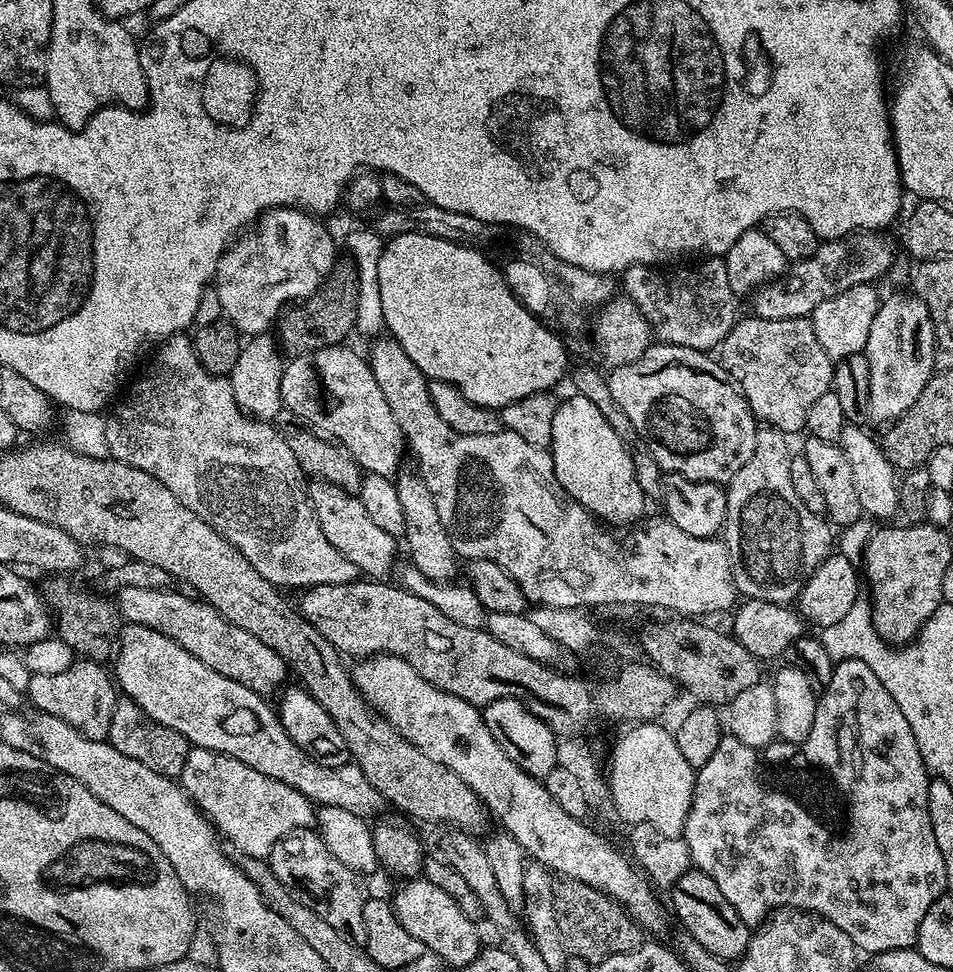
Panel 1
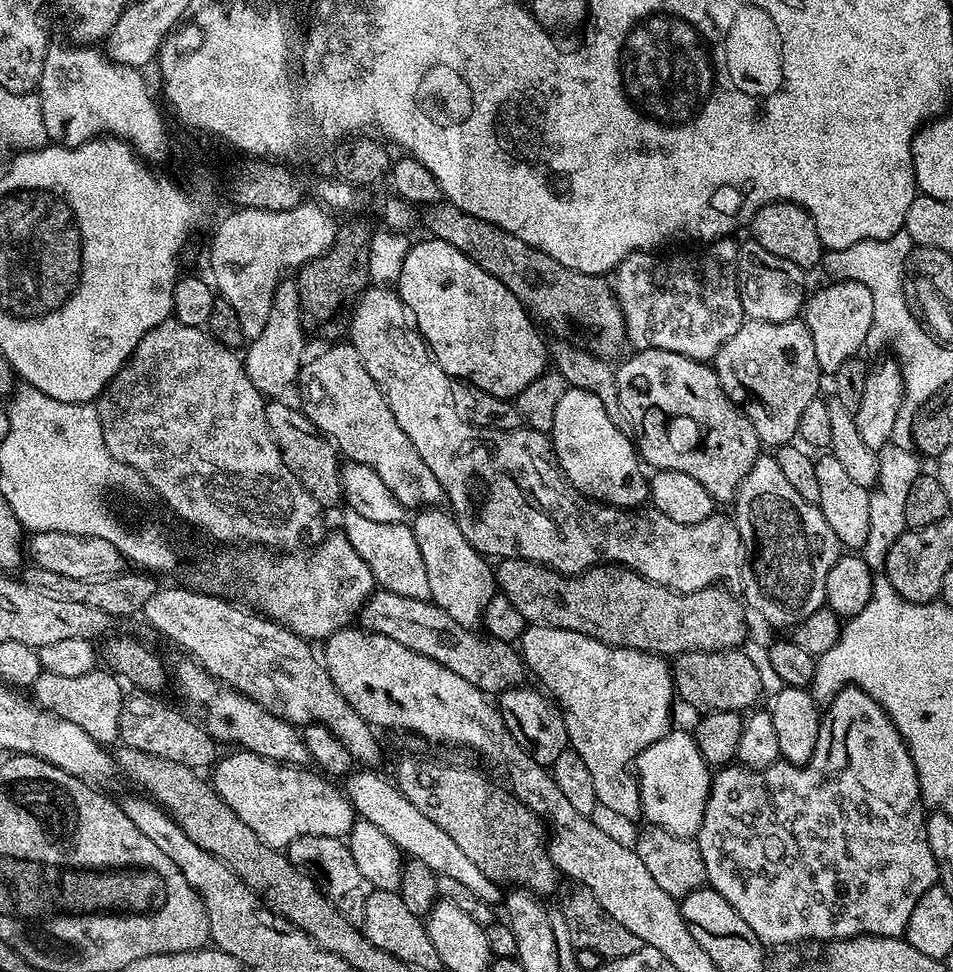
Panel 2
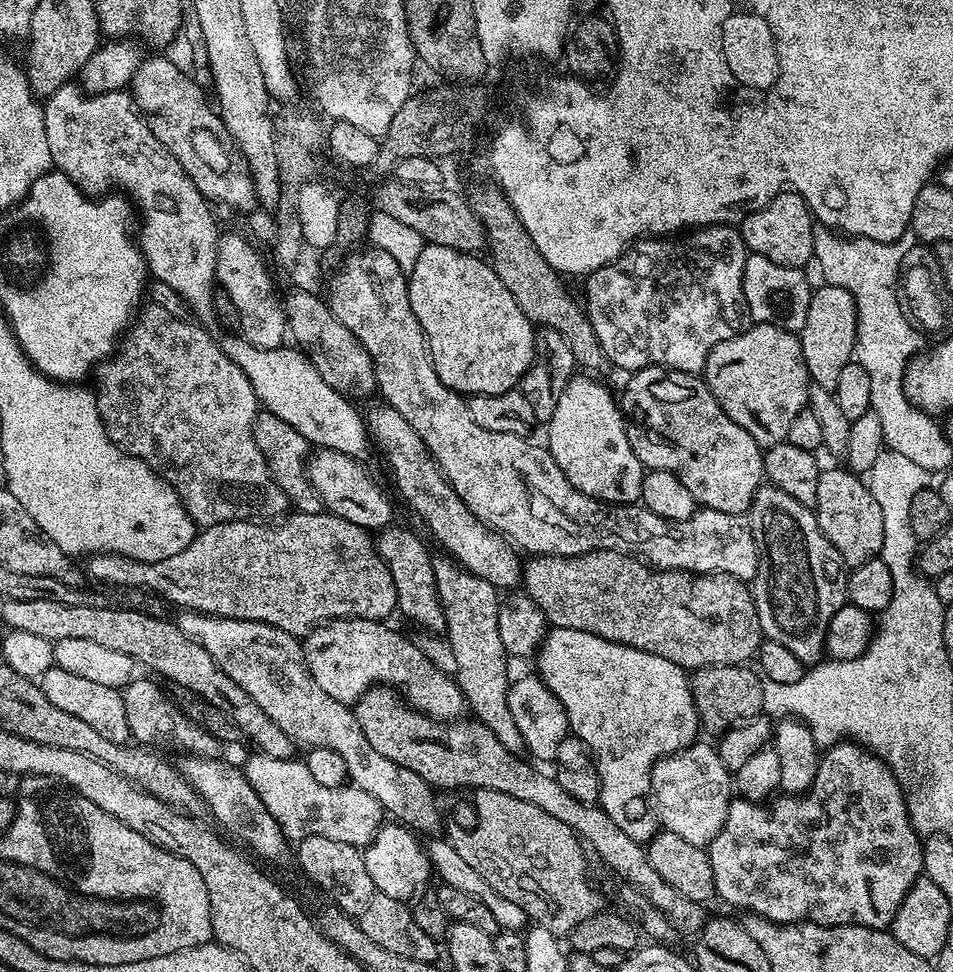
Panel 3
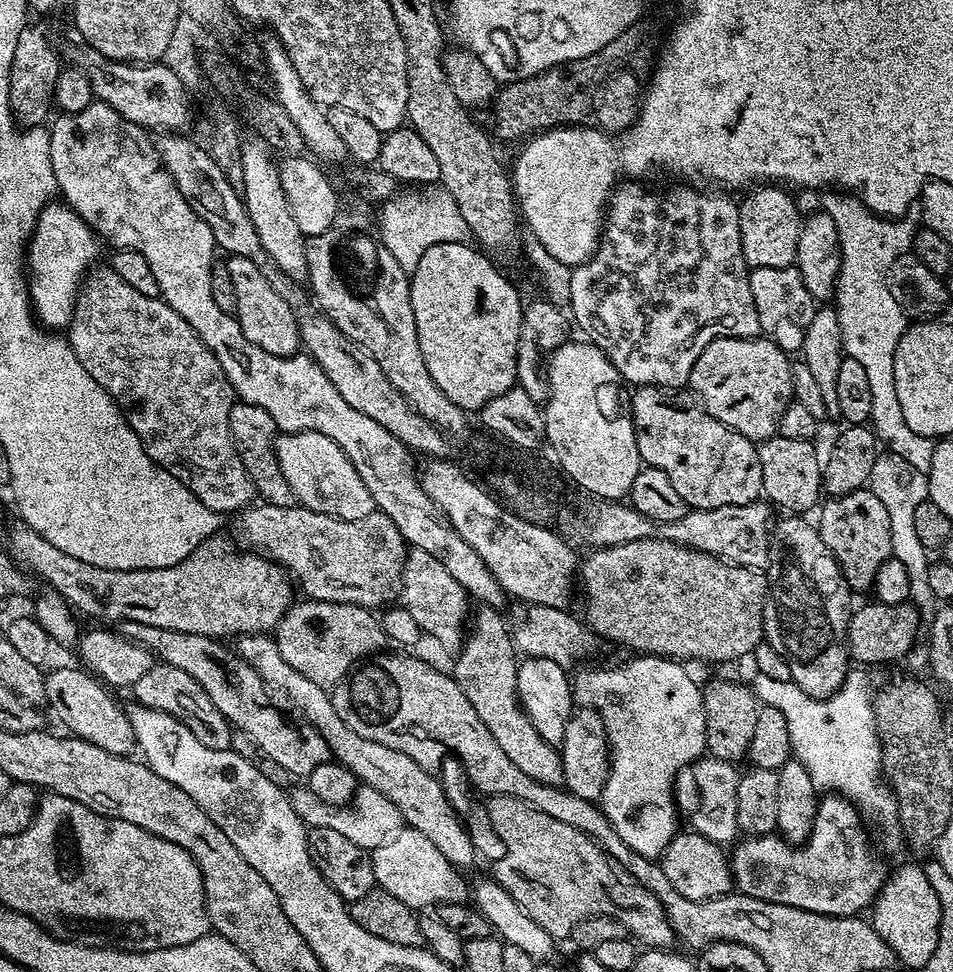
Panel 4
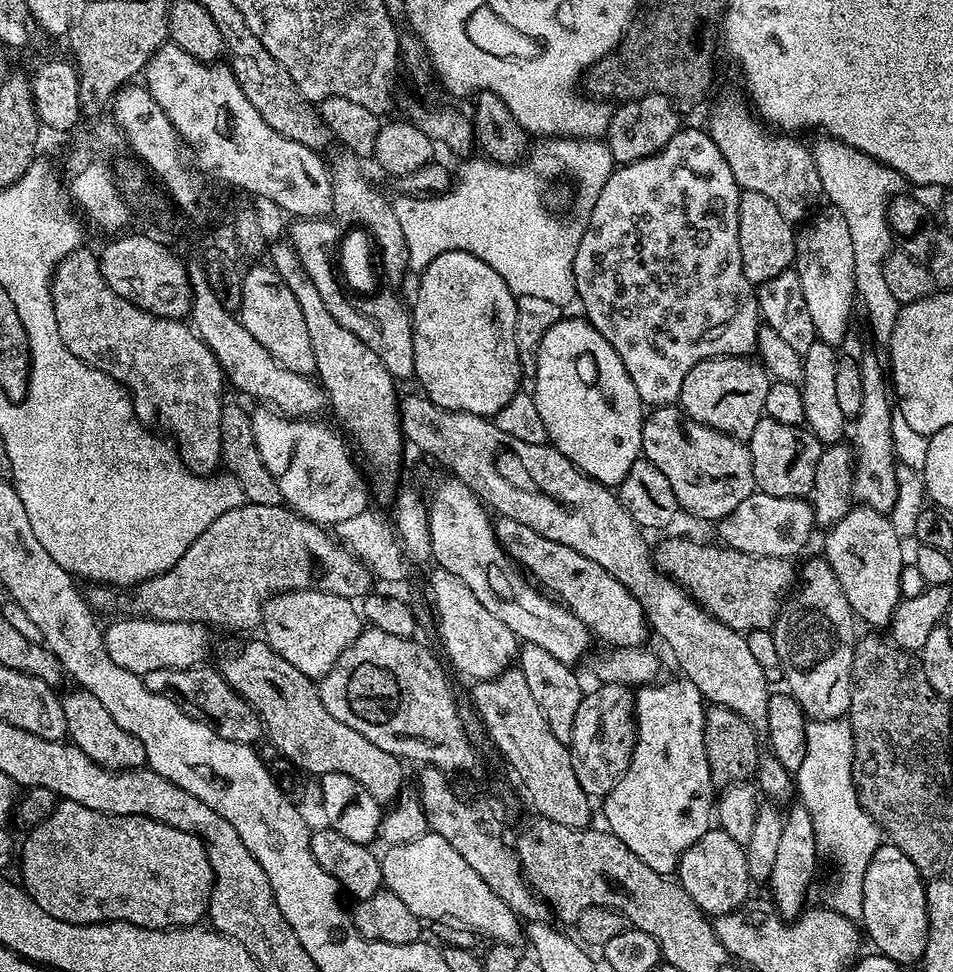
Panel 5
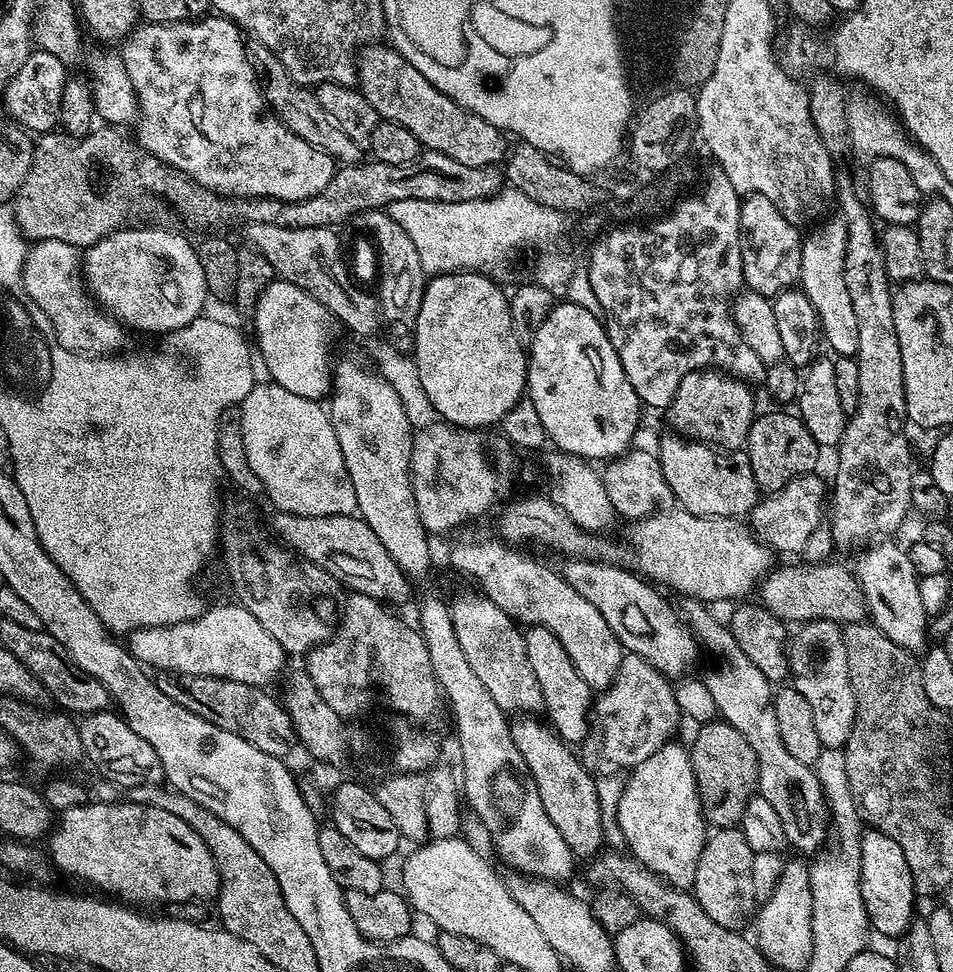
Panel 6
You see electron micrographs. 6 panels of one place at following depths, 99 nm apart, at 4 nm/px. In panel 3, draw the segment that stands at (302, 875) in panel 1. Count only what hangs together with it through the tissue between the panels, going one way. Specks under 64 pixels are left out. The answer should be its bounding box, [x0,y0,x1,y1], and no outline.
[295,836,376,918]

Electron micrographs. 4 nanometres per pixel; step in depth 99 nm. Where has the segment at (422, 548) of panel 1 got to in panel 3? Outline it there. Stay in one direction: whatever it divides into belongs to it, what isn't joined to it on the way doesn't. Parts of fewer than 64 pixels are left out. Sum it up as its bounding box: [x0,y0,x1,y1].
[433,554,525,754]

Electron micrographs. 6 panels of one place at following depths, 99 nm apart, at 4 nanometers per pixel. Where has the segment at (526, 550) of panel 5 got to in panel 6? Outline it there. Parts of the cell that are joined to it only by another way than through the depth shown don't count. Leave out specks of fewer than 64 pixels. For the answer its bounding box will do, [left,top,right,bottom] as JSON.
[558,558,698,678]

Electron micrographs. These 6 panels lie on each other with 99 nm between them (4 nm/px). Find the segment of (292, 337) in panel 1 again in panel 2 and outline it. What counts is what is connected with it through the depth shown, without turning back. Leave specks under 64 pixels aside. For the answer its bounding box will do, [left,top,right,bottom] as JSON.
[294,219,373,342]

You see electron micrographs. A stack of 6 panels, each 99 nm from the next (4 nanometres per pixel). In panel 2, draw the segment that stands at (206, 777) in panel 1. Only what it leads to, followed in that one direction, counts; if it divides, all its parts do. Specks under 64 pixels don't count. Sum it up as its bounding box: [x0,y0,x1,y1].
[210,749,358,850]

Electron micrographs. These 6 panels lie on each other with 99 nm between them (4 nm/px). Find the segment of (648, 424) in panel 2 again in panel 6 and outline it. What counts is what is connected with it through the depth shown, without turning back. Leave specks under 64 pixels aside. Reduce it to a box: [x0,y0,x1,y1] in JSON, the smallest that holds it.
[658,434,758,518]

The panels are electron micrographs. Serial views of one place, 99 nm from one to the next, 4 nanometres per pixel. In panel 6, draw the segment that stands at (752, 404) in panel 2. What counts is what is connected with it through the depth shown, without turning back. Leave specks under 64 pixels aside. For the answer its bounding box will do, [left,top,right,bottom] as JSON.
[666,370,758,450]

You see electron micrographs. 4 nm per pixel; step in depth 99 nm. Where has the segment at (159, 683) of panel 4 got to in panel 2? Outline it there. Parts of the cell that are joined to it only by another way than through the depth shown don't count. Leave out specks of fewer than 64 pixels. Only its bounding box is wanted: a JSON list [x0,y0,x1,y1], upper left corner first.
[118,690,218,770]

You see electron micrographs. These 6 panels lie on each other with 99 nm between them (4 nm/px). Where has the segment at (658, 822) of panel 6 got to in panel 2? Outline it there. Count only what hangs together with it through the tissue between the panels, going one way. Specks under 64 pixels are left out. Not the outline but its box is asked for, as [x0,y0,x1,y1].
[518,624,674,820]

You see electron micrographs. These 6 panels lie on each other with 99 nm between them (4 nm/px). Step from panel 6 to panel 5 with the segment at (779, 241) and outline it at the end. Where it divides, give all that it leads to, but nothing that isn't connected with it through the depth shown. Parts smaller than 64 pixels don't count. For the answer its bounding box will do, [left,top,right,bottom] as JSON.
[738,191,796,286]

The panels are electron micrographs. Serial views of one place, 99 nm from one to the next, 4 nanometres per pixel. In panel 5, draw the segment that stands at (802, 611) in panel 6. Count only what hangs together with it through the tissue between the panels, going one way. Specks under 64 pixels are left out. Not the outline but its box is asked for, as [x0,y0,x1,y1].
[654,540,798,634]

